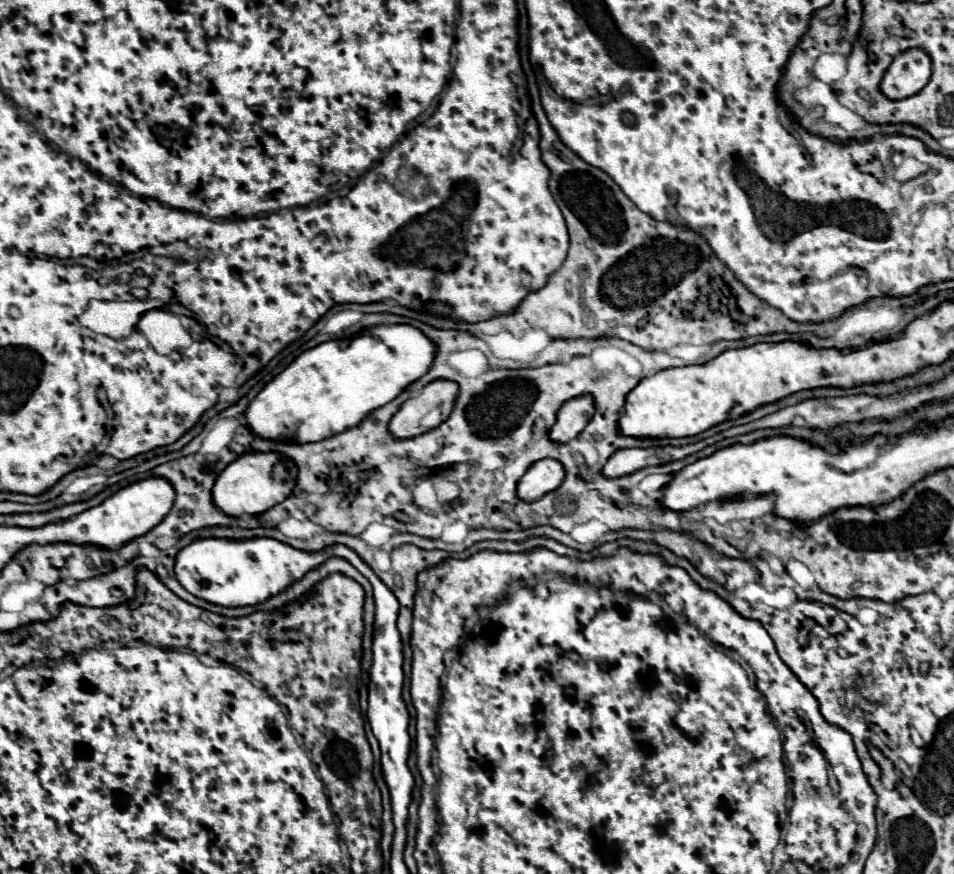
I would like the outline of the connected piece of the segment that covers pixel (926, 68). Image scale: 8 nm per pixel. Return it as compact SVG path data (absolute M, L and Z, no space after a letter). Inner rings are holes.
M919 49L903 51L893 59L881 79L881 93L891 101L901 101L917 95L931 77L931 59Z

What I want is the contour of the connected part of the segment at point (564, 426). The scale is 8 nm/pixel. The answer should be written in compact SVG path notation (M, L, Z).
M591 395L575 397L561 405L557 413L557 421L549 431L549 439L553 443L569 443L579 437L583 427L589 423L589 417L595 413Z

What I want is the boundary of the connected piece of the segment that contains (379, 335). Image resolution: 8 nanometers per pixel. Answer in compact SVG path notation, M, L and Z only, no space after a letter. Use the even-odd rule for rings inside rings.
M379 325L369 327L365 333L351 339L321 343L301 353L283 373L263 387L263 391L249 403L245 411L245 425L261 439L291 439L299 445L329 439L357 427L371 411L393 401L407 385L429 371L433 357L435 345L411 325Z

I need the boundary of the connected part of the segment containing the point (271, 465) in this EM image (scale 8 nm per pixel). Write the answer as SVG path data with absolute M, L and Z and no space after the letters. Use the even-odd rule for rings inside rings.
M247 453L231 463L215 481L213 503L227 517L261 515L267 509L285 501L295 487L295 465L277 453Z

